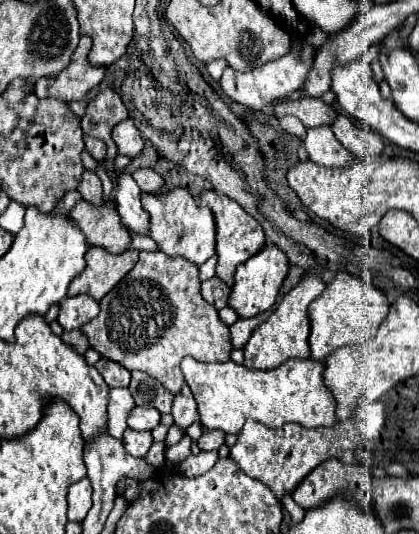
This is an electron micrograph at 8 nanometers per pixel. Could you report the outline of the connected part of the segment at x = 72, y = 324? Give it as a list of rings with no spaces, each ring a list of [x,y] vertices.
[[[75,295],[75,297],[65,297],[61,301],[61,311],[59,311],[59,325],[65,331],[71,329],[81,329],[87,321],[99,315],[99,303],[93,297],[87,295]]]

